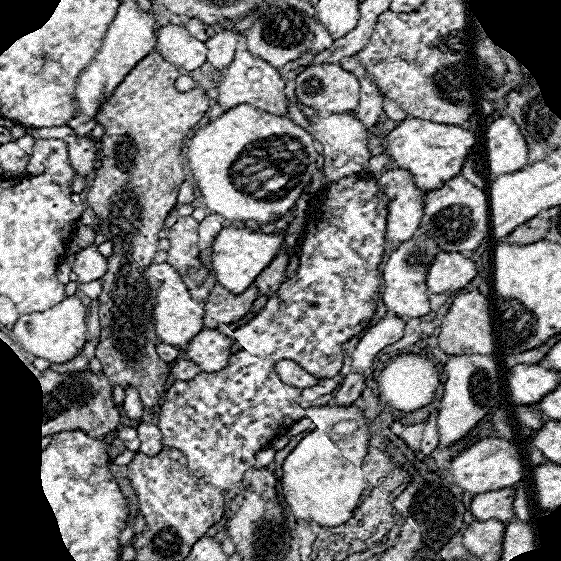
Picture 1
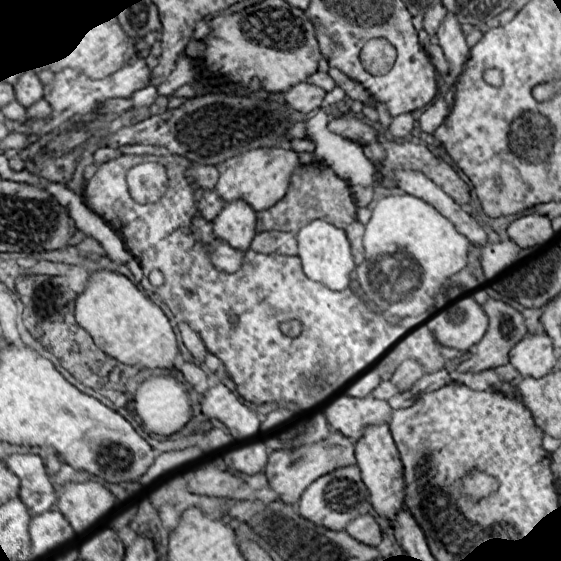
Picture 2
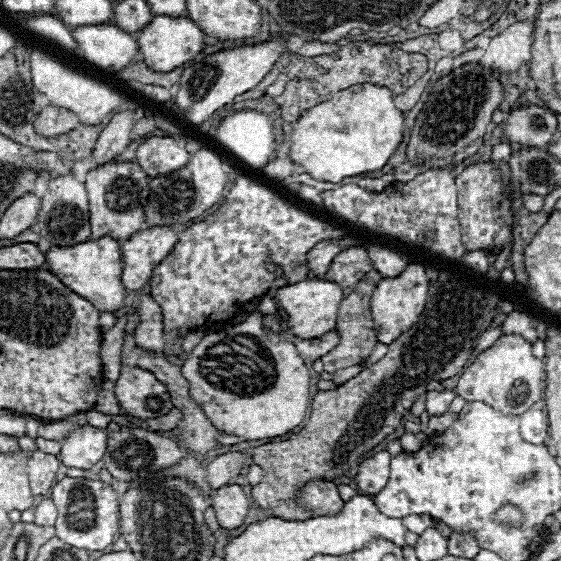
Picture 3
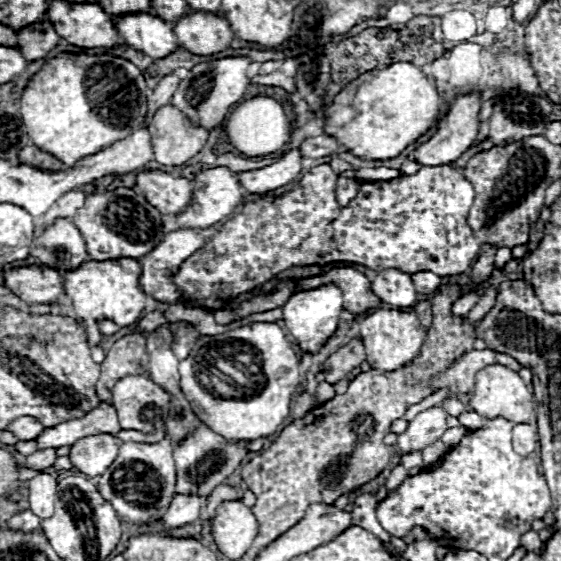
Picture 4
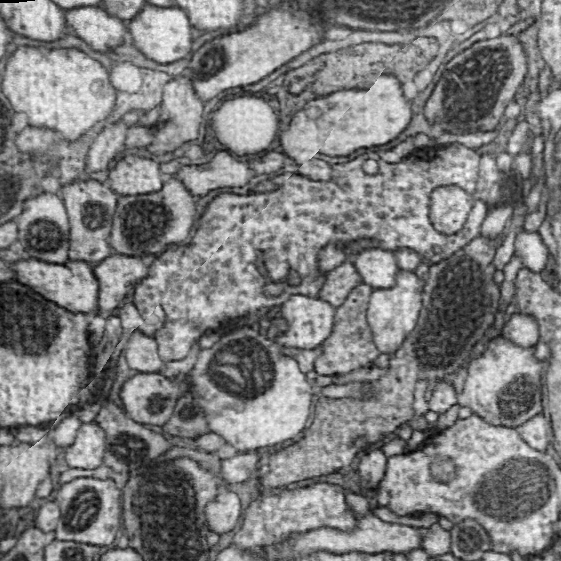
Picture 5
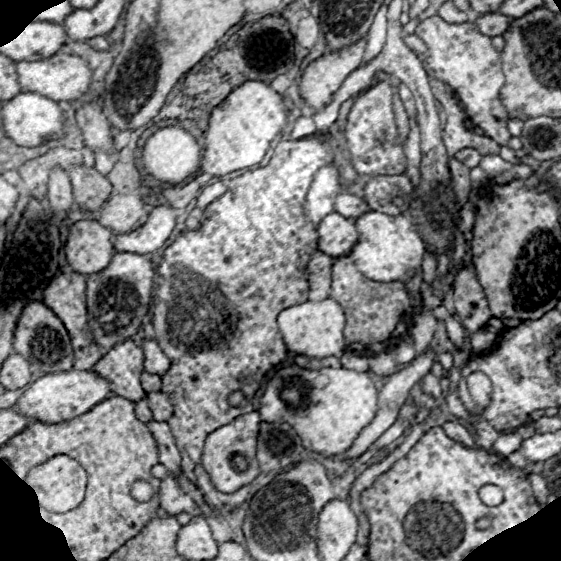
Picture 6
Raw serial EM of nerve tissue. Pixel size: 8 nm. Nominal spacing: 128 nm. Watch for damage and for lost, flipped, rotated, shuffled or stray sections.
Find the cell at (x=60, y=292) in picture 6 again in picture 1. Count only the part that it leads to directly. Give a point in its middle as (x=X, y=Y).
(x=457, y=217)

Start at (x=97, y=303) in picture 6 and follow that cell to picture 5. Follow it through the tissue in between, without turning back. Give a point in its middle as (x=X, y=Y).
(x=144, y=224)

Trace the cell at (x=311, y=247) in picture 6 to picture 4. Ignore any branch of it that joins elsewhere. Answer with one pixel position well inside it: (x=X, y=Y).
(x=419, y=223)

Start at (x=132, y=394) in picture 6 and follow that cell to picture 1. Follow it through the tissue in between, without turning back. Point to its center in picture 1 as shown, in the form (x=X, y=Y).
(x=405, y=211)

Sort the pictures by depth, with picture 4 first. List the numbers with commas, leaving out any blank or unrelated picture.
4, 1, 3, 5, 2, 6

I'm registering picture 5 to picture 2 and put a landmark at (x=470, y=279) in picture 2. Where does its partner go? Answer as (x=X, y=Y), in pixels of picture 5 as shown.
(x=205, y=435)

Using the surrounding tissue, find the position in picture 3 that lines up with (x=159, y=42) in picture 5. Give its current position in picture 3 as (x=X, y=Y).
(x=157, y=51)

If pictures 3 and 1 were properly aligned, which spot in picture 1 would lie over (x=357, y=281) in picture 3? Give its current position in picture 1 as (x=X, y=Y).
(x=218, y=295)

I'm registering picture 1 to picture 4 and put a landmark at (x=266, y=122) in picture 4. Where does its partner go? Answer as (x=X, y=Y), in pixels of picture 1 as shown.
(x=400, y=387)

